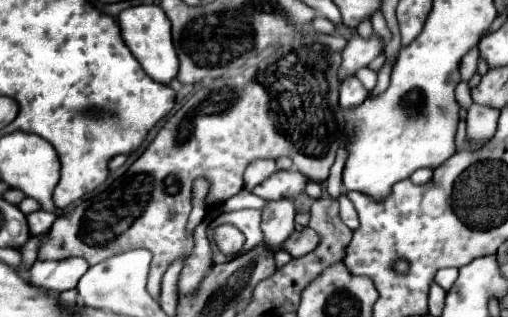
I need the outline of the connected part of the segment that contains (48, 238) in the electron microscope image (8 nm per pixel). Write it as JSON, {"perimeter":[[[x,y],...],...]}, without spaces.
{"perimeter":[[[315,35],[305,37],[261,61],[255,69],[233,79],[217,79],[211,87],[199,89],[157,133],[153,143],[145,153],[127,169],[123,177],[111,183],[103,193],[79,203],[69,213],[57,217],[49,233],[39,243],[37,259],[57,261],[65,255],[83,257],[89,265],[97,265],[113,255],[131,251],[131,249],[149,249],[153,253],[151,273],[147,291],[157,299],[161,293],[161,277],[167,267],[179,259],[189,257],[193,251],[193,233],[187,231],[187,221],[191,213],[191,187],[197,175],[203,175],[213,181],[213,191],[209,203],[223,203],[229,197],[237,195],[243,189],[243,173],[257,159],[293,159],[297,171],[303,175],[325,181],[329,169],[335,161],[337,149],[341,145],[341,135],[345,129],[345,113],[339,105],[339,65],[341,51],[347,41],[339,35]]]}

